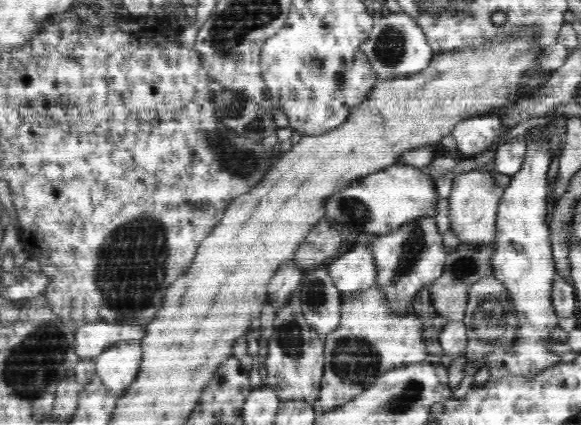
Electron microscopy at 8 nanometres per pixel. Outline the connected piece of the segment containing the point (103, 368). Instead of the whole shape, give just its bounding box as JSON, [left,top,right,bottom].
[96,342,142,400]

